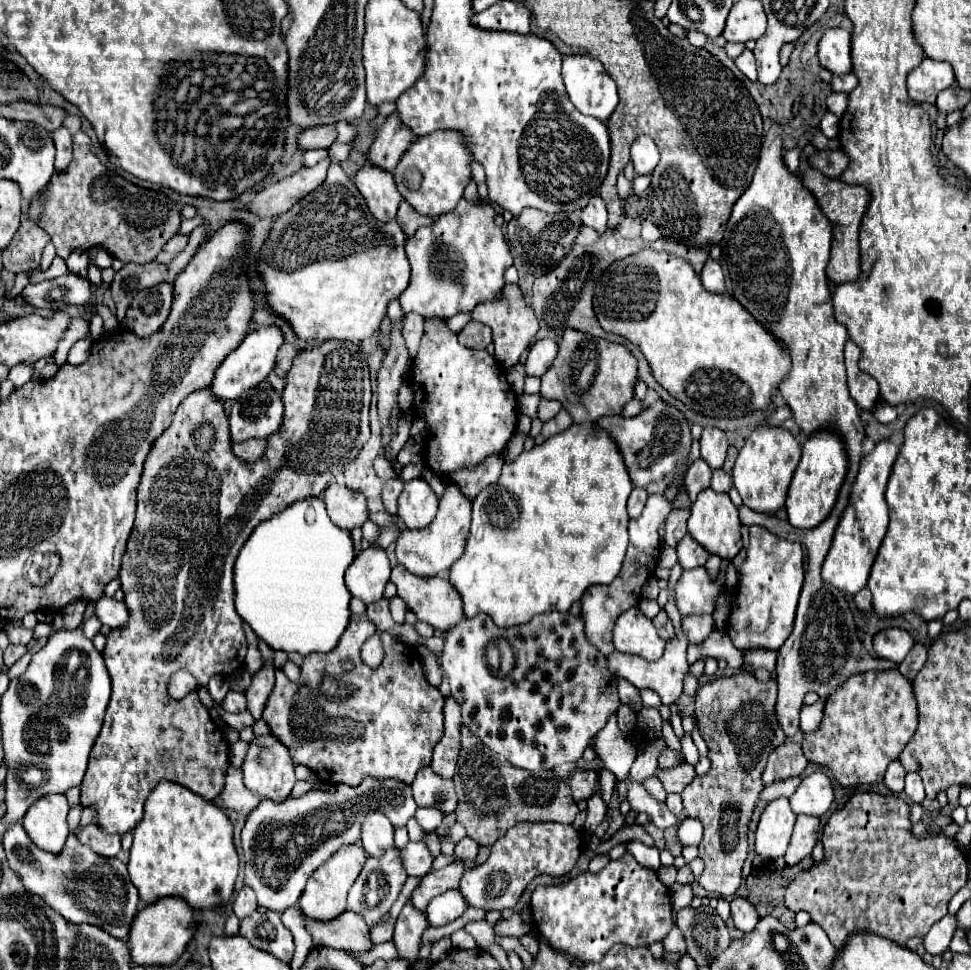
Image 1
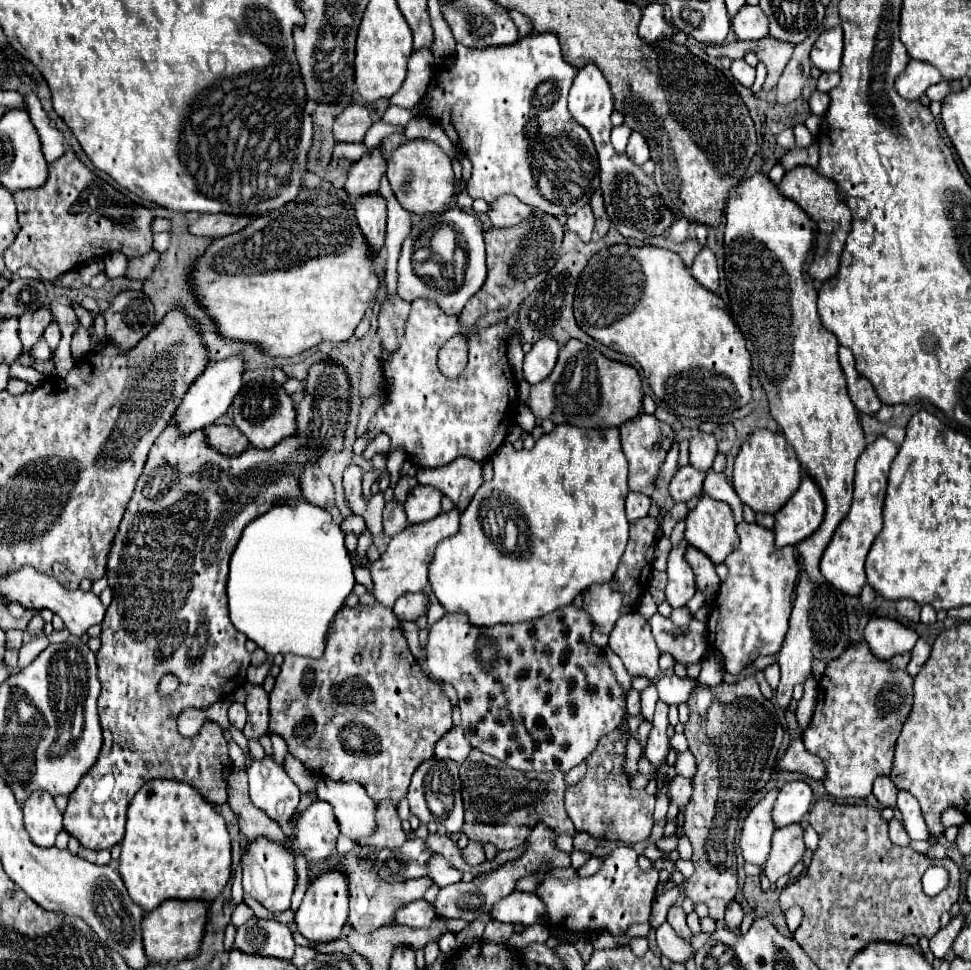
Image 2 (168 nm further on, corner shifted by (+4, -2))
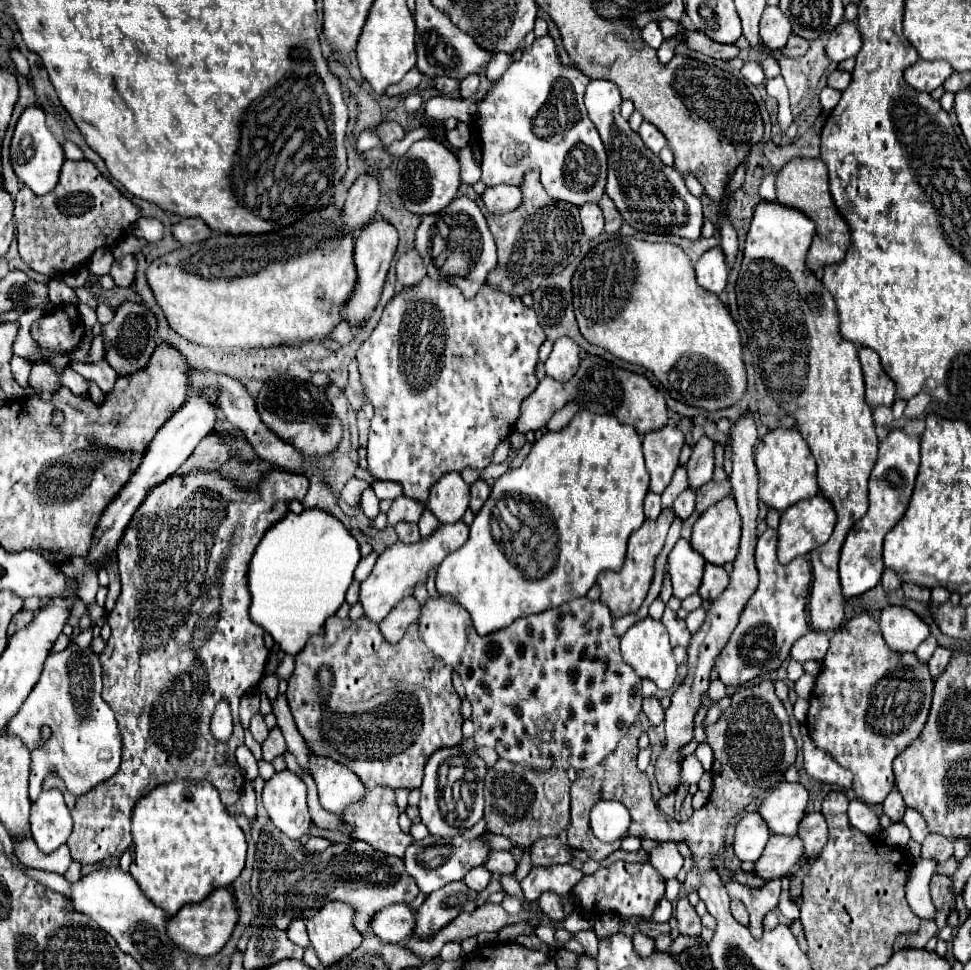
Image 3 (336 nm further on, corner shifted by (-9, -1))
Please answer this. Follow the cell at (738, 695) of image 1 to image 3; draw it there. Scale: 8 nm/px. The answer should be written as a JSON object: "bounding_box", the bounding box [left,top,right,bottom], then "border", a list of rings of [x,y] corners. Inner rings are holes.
{"bounding_box":[568,680,796,938],"border":[[[764,680],[756,686],[750,686],[750,688],[738,688],[734,694],[732,694],[732,700],[730,700],[730,706],[722,712],[722,716],[718,718],[716,724],[708,726],[706,728],[706,736],[708,736],[708,744],[710,748],[714,750],[714,766],[712,766],[712,780],[714,780],[714,788],[710,792],[710,798],[708,802],[704,804],[704,808],[696,810],[692,814],[690,820],[681,822],[670,818],[658,808],[658,804],[654,802],[654,798],[650,796],[652,788],[650,788],[650,780],[644,772],[638,770],[636,766],[636,756],[638,756],[638,738],[640,734],[644,732],[646,728],[640,724],[640,722],[634,722],[628,730],[628,734],[624,734],[624,738],[620,740],[618,748],[604,760],[600,762],[598,766],[594,766],[592,770],[580,770],[578,772],[578,778],[572,782],[572,826],[568,828],[568,842],[572,848],[582,848],[584,852],[588,852],[590,858],[594,860],[604,860],[608,854],[612,854],[614,850],[620,848],[620,844],[606,844],[606,842],[600,842],[596,840],[592,828],[590,828],[590,810],[596,802],[600,800],[618,800],[622,802],[630,814],[632,814],[632,826],[630,826],[630,832],[628,836],[638,836],[638,838],[652,838],[652,840],[664,840],[664,842],[686,842],[692,850],[692,858],[694,858],[694,868],[688,872],[686,876],[686,882],[684,882],[684,888],[686,892],[698,892],[700,886],[702,886],[702,876],[708,874],[708,872],[718,872],[718,868],[714,866],[714,860],[722,860],[722,870],[728,874],[726,880],[722,880],[728,896],[732,900],[740,900],[748,914],[750,914],[750,932],[754,938],[760,938],[762,936],[762,918],[774,910],[778,906],[780,893],[781,893],[781,879],[774,879],[768,881],[765,886],[761,888],[748,888],[740,882],[734,880],[734,872],[730,872],[730,868],[726,866],[724,862],[724,846],[726,846],[726,830],[728,830],[728,824],[730,820],[734,820],[742,810],[748,808],[748,804],[758,796],[758,794],[766,794],[770,788],[774,788],[776,784],[782,782],[784,778],[784,772],[796,762],[796,744],[794,744],[794,738],[790,736],[790,718],[788,718],[788,712],[786,708],[782,706],[782,702],[778,700],[778,696],[774,694],[774,684],[770,680]]]}

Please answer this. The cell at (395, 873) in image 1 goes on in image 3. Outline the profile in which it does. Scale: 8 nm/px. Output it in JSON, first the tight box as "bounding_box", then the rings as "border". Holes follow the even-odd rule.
{"bounding_box":[404,834,488,894],"border":[[[458,834],[456,838],[436,838],[430,836],[426,840],[420,842],[412,842],[404,854],[404,864],[406,864],[406,872],[418,882],[420,890],[424,894],[430,894],[442,886],[446,886],[448,882],[454,880],[462,880],[464,874],[468,872],[468,868],[472,866],[480,866],[484,862],[484,858],[488,856],[488,846],[484,846],[478,838],[474,840],[466,840],[462,834]]]}

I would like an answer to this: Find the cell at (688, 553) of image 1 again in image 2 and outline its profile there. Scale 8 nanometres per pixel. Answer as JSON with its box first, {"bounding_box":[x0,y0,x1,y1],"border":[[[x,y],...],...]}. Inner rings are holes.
{"bounding_box":[687,547,719,605],"border":[[[689,547],[687,549],[687,561],[695,573],[695,585],[697,585],[697,591],[701,591],[705,595],[705,603],[711,605],[717,591],[719,591],[719,577],[715,573],[715,565],[713,561],[703,555],[701,551],[697,551],[695,547]]]}

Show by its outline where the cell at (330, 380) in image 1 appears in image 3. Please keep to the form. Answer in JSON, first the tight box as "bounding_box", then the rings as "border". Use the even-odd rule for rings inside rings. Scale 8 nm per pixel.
{"bounding_box":[68,470,308,864],"border":[[[194,470],[188,476],[172,476],[166,478],[162,484],[154,486],[150,490],[150,494],[144,498],[144,502],[136,508],[132,520],[128,522],[124,536],[116,548],[116,558],[118,558],[118,566],[120,566],[120,582],[122,582],[122,594],[116,602],[116,608],[108,614],[108,624],[112,628],[112,636],[104,648],[104,652],[100,654],[100,662],[102,662],[102,680],[104,680],[104,690],[102,690],[102,698],[108,702],[108,706],[114,710],[116,720],[118,720],[118,728],[122,734],[122,762],[118,772],[108,778],[106,782],[100,782],[100,786],[96,786],[96,790],[90,790],[88,794],[82,794],[76,802],[76,808],[72,810],[72,818],[74,818],[74,830],[68,838],[68,846],[72,850],[72,858],[80,860],[82,864],[96,864],[104,858],[112,858],[112,856],[122,856],[124,850],[130,848],[132,844],[132,836],[130,836],[130,814],[134,804],[148,794],[152,788],[172,782],[172,780],[204,780],[210,782],[222,798],[224,806],[232,806],[238,802],[240,798],[240,790],[244,784],[244,774],[236,762],[236,748],[238,744],[244,742],[244,728],[240,724],[238,718],[238,702],[242,698],[242,694],[252,692],[258,688],[260,678],[264,676],[264,668],[266,668],[266,658],[268,658],[268,648],[264,646],[264,630],[260,626],[256,626],[250,618],[248,618],[248,590],[246,590],[246,572],[248,572],[248,562],[250,556],[254,552],[254,548],[258,546],[260,538],[266,534],[266,530],[278,522],[284,514],[286,514],[286,504],[290,500],[304,500],[306,492],[308,492],[308,478],[306,476],[286,476],[284,470],[270,470],[268,474],[264,474],[258,482],[256,488],[248,490],[248,488],[238,488],[238,484],[226,476],[222,476],[220,472],[202,472],[202,470]],[[220,702],[228,702],[230,710],[232,710],[232,718],[234,718],[234,734],[228,742],[218,742],[214,740],[214,736],[210,734],[210,718],[216,710],[216,706]]]}

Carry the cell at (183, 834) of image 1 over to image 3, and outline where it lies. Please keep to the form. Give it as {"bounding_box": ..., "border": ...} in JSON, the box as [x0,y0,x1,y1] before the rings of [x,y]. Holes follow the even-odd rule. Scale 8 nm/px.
{"bounding_box":[130,780,244,916],"border":[[[176,780],[140,798],[132,812],[134,854],[130,874],[154,906],[174,916],[184,904],[200,902],[216,888],[228,888],[244,870],[244,832],[208,782]]]}

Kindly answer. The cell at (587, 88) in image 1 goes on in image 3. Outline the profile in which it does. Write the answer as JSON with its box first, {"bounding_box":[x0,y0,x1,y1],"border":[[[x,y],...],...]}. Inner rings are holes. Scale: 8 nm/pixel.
{"bounding_box":[586,80,702,240],"border":[[[590,80],[586,86],[586,110],[594,122],[608,154],[608,184],[606,194],[612,198],[622,218],[640,232],[674,234],[688,240],[696,240],[702,230],[702,204],[692,196],[684,184],[684,178],[674,168],[664,166],[656,154],[652,154],[630,124],[620,116],[620,88],[610,80]]]}

